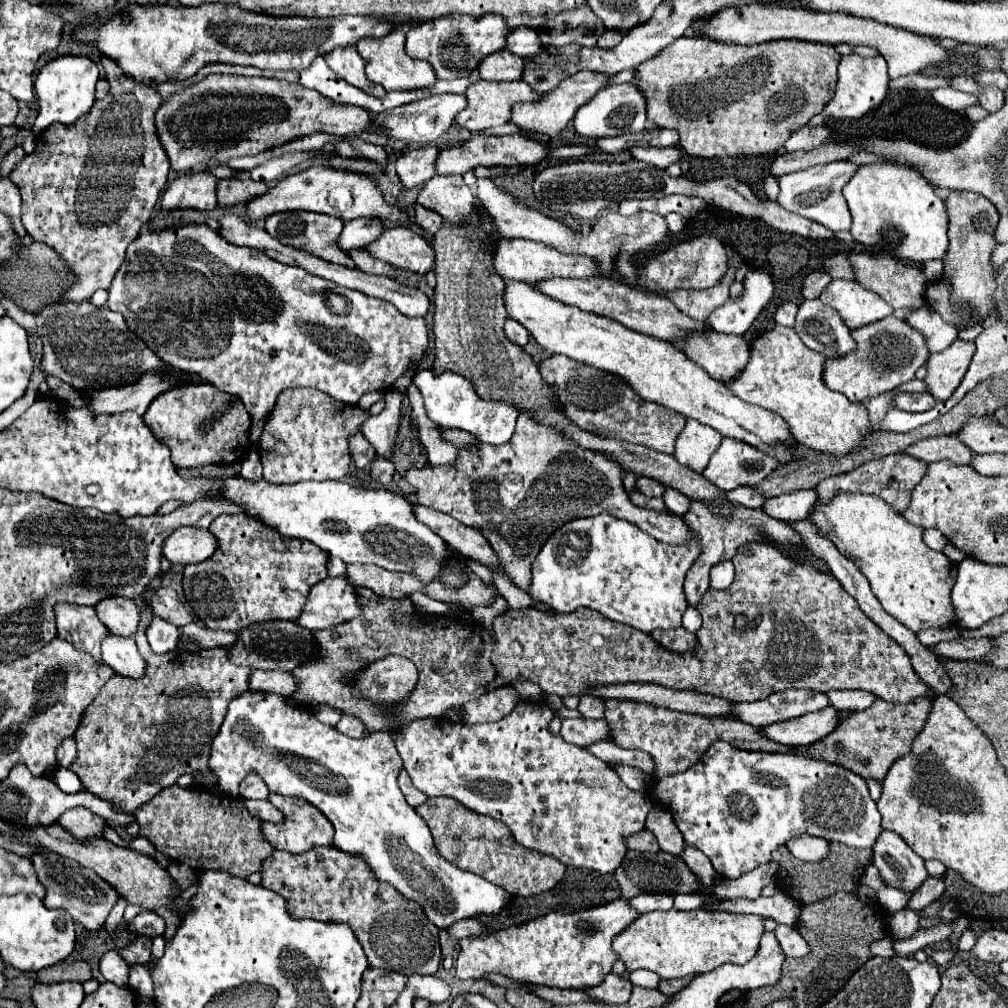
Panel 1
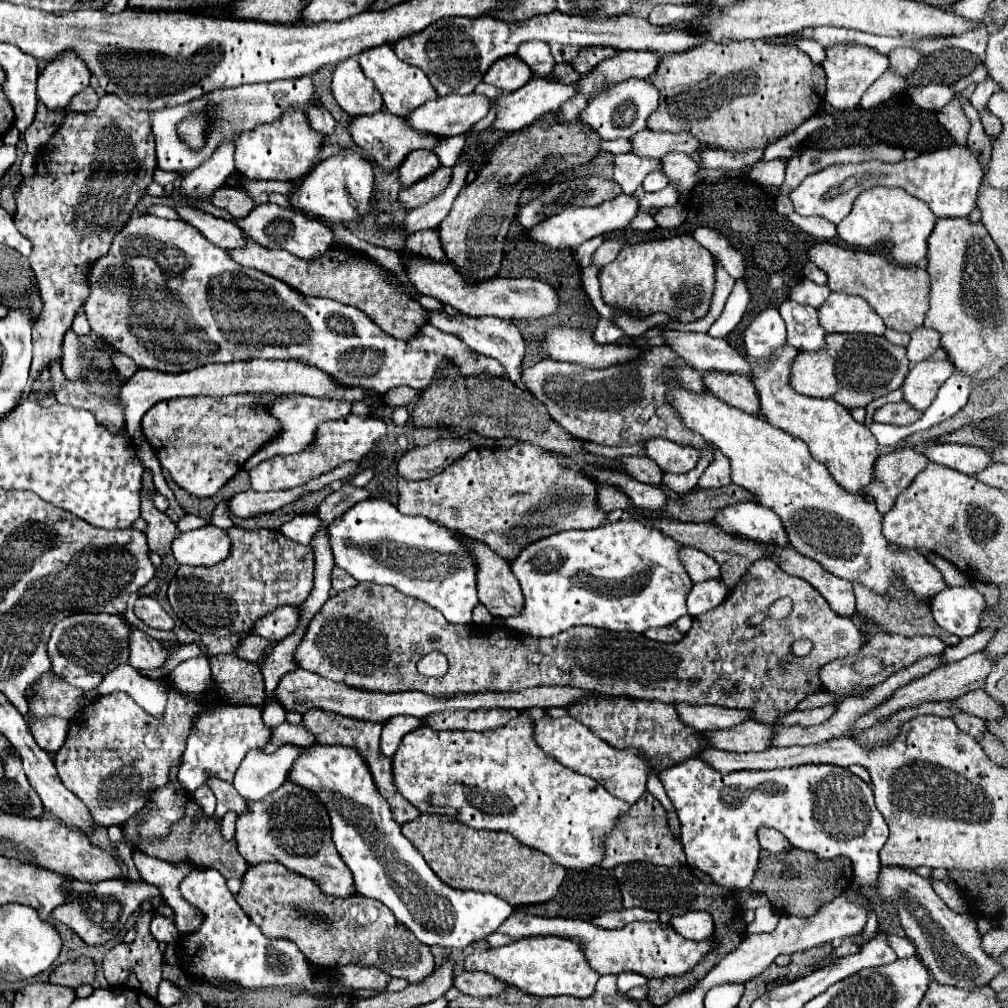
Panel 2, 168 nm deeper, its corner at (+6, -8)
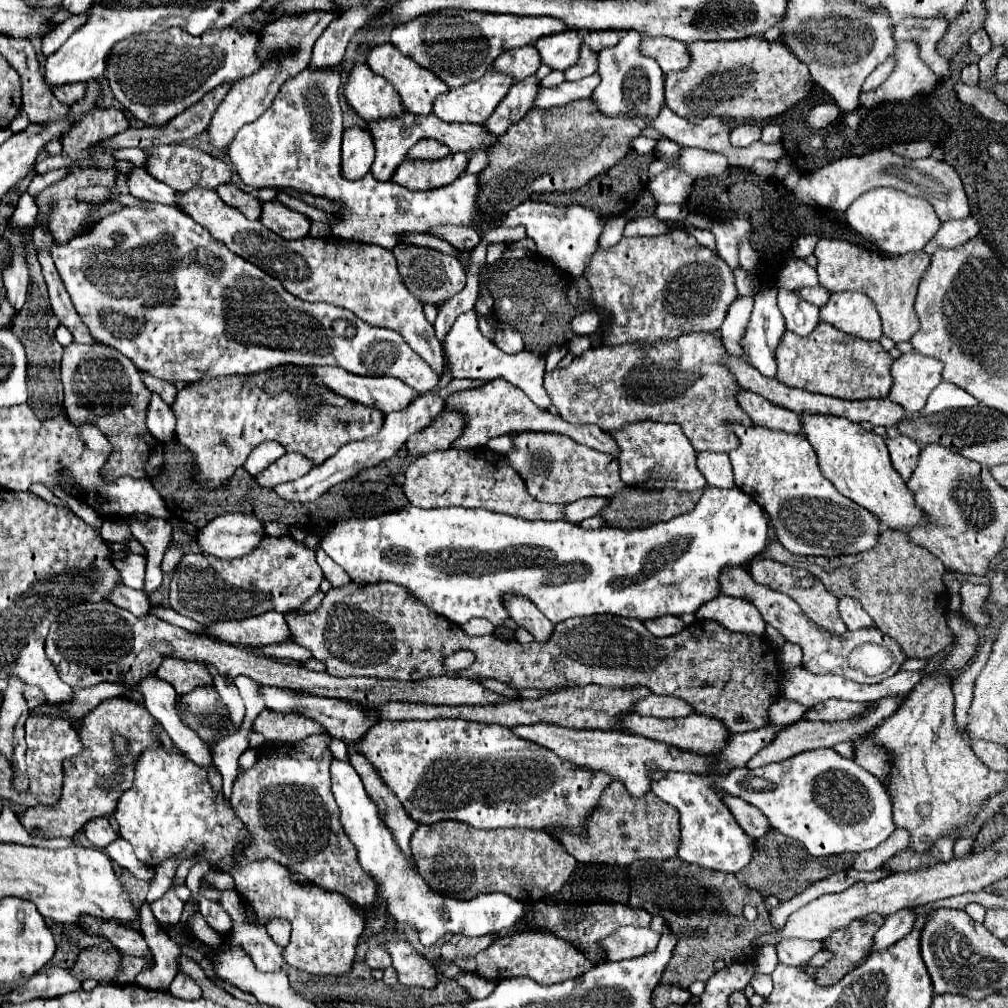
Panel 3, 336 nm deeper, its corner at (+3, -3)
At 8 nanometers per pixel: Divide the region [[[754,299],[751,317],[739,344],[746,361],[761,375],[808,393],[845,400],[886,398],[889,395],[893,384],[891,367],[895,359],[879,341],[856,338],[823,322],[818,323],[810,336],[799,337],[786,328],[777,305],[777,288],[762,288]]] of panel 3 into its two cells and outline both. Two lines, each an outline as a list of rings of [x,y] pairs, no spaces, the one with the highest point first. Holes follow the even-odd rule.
[[[762,288],[754,299],[751,317],[739,344],[745,353],[746,361],[750,362],[764,377],[775,378],[777,373],[776,349],[780,346],[787,331],[784,316],[781,315],[777,305],[777,288]]]
[[[818,323],[808,337],[786,331],[776,349],[775,379],[788,387],[808,393],[827,395],[845,400],[886,398],[892,389],[891,367],[895,359],[879,341],[867,341],[836,330],[829,323]]]

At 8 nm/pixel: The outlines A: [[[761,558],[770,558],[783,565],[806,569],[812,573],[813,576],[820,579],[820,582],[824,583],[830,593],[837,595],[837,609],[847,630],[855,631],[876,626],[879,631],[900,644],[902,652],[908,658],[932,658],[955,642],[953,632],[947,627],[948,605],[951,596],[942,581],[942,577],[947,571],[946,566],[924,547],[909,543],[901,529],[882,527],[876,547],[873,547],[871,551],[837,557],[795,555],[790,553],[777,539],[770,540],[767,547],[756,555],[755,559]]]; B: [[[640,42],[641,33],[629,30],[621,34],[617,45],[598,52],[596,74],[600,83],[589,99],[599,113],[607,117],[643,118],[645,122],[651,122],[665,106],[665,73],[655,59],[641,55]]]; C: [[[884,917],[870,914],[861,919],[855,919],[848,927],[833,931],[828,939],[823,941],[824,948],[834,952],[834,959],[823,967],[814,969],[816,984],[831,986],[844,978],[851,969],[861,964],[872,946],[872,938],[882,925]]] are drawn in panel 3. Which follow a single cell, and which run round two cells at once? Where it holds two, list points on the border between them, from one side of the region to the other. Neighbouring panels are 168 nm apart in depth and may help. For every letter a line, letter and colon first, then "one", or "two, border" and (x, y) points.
A: two, border (838, 598), (842, 594), (854, 597), (871, 618), (874, 625)
B: one
C: one

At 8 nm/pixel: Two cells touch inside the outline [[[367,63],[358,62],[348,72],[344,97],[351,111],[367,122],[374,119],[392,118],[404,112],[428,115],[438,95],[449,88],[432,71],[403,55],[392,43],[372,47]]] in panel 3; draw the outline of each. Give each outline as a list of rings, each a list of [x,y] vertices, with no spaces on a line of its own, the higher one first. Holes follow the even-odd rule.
[[[388,42],[372,47],[367,56],[367,65],[370,69],[372,69],[374,73],[384,77],[394,86],[394,89],[396,89],[401,99],[401,105],[405,108],[405,112],[420,115],[432,113],[432,106],[436,97],[449,90],[448,86],[438,79],[432,71],[420,66],[419,63],[416,63],[411,57],[403,55],[392,43]]]
[[[358,62],[348,72],[344,97],[351,111],[367,122],[392,118],[405,112],[401,99],[388,80]]]

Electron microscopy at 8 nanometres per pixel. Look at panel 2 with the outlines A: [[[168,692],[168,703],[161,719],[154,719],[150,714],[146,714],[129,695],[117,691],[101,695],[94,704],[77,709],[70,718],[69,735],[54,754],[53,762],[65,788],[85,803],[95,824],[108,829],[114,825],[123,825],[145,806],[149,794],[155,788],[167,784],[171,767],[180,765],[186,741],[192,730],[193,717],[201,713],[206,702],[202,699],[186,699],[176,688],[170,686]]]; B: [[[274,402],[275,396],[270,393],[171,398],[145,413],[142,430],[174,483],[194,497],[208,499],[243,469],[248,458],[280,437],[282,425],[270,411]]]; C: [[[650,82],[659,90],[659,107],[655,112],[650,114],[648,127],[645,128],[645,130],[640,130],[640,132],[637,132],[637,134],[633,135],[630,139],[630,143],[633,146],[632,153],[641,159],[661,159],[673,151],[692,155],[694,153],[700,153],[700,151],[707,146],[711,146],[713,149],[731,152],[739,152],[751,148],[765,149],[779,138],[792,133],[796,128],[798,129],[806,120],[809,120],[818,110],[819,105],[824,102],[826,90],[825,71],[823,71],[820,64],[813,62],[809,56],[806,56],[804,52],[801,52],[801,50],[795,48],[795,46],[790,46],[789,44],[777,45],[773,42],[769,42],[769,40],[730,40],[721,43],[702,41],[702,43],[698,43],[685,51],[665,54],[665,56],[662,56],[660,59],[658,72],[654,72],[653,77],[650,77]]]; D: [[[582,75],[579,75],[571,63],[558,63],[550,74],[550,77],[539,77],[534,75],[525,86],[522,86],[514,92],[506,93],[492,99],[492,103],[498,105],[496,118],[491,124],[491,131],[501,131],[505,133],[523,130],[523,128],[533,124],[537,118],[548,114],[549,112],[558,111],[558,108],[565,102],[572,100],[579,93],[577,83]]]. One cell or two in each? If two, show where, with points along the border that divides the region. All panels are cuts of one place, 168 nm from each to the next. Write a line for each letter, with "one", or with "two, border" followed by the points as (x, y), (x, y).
A: one
B: one
C: two, border (648, 127), (674, 132), (686, 131), (692, 134), (703, 147)
D: two, border (549, 78), (566, 83), (576, 82)

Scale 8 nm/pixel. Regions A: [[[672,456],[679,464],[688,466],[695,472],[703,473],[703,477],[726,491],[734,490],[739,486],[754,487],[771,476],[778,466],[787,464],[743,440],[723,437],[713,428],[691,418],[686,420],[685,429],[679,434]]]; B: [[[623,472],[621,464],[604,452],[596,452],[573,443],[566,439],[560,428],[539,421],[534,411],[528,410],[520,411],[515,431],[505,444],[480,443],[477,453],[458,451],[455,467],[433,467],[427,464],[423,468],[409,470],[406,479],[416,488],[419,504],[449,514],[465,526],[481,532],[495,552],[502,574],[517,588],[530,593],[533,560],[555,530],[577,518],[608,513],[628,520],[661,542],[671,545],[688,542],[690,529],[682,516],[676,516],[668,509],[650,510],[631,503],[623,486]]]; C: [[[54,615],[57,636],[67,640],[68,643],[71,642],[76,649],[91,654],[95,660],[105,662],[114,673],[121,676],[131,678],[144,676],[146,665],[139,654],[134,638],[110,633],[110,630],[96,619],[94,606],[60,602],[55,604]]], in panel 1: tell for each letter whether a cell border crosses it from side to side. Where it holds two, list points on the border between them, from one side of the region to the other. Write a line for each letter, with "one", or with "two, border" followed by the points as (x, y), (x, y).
A: two, border (724, 437), (710, 456), (702, 472)
B: one
C: two, border (109, 632), (100, 642), (99, 656), (102, 660)

